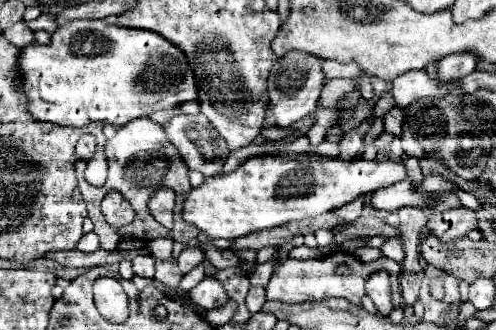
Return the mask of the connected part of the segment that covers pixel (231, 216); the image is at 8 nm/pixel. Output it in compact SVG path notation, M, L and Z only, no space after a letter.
M302 155L296 159L252 157L232 173L204 177L202 185L188 193L182 219L210 239L238 239L288 221L318 217L350 203L354 197L394 185L406 177L408 171L402 161L340 161L318 155Z

